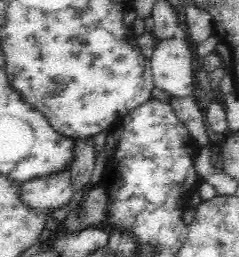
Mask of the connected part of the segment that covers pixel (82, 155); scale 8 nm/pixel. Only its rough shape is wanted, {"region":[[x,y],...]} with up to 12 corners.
{"region":[[75,137],[71,163],[77,191],[92,177],[96,143]]}

